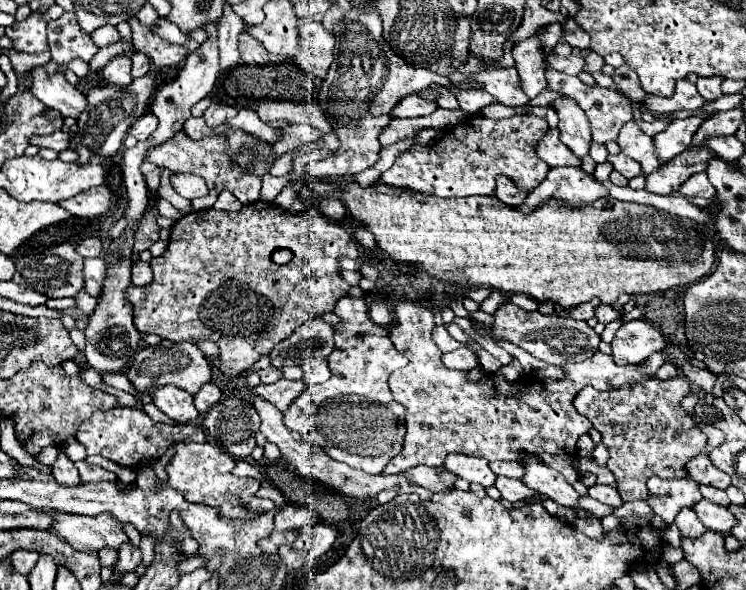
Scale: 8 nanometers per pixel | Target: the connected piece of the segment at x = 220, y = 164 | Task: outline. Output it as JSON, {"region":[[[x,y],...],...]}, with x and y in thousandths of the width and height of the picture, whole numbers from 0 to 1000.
{"region":[[[237,224],[232,231],[232,237],[224,237],[221,244],[216,244],[216,251],[205,251],[205,258],[200,258],[200,275],[210,278],[216,285],[224,285],[229,292],[269,298],[277,308],[280,329],[259,339],[259,356],[283,353],[296,322],[307,322],[318,339],[323,339],[323,346],[345,342],[347,322],[350,322],[350,302],[342,298],[331,281],[323,285],[323,278],[312,278],[304,254],[307,254],[307,241],[299,227],[296,231],[277,231],[269,237],[256,237],[248,224]]]}

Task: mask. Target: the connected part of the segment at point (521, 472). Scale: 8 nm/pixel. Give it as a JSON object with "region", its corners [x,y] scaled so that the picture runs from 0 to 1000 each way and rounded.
{"region":[[[662,781],[655,783],[655,792],[666,805],[684,810],[698,812],[704,807],[704,793],[701,786],[692,781]]]}

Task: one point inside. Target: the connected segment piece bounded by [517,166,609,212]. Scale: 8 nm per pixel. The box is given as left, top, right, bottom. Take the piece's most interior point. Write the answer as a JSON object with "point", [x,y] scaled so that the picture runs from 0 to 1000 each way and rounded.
{"point":[767,315]}

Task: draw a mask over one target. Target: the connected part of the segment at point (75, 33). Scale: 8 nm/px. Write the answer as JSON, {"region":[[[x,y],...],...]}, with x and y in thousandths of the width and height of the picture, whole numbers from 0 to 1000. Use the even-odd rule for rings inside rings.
{"region":[[[98,20],[84,24],[79,34],[68,34],[63,41],[63,68],[71,92],[71,102],[60,108],[66,122],[74,122],[79,108],[90,108],[98,98],[111,98],[119,105],[130,88],[130,78],[125,75],[122,61],[106,47],[103,27]]]}

